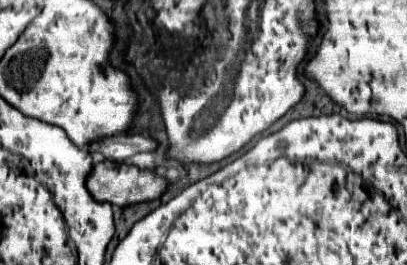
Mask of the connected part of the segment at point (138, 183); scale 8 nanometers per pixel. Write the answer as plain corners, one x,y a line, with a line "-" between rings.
116,161
96,163
86,179
86,187
96,201
108,201
110,205
118,205
118,207
158,199
162,195
162,191
166,189
166,185
168,185
168,181
162,177
156,177
152,171
138,169
136,165
128,167
128,165
116,163

